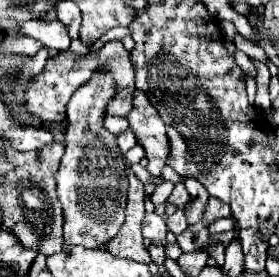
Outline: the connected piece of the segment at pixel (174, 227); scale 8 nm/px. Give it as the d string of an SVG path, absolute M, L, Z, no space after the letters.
M177 210L173 216L169 216L167 220L167 226L169 231L174 234L181 234L189 224L187 224L187 218L185 218L185 210Z

